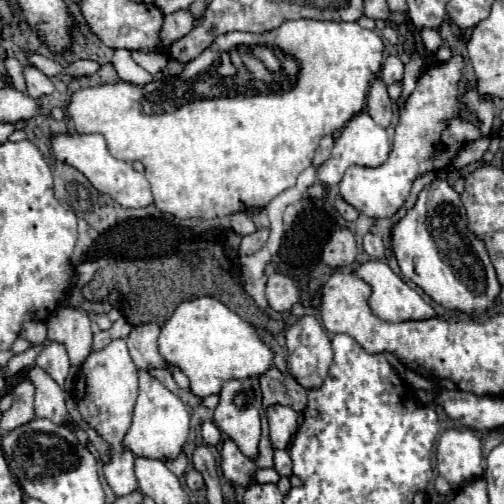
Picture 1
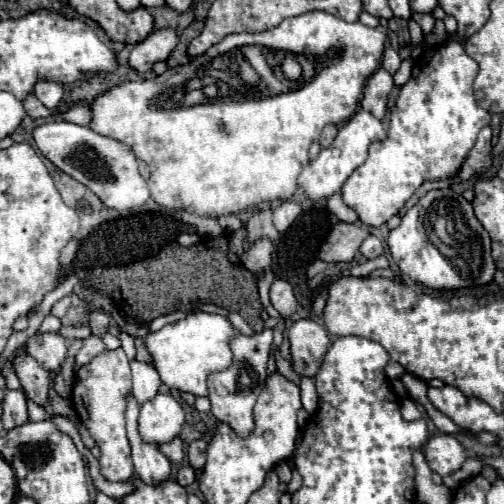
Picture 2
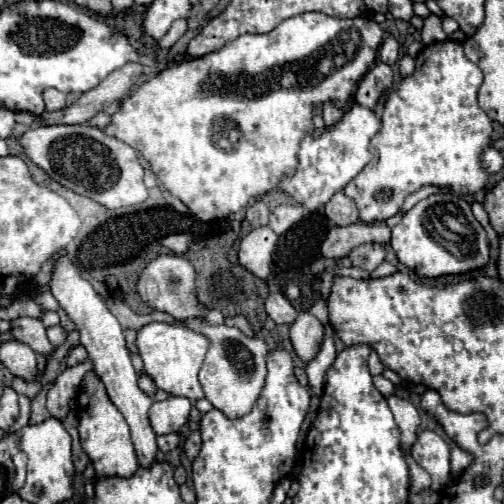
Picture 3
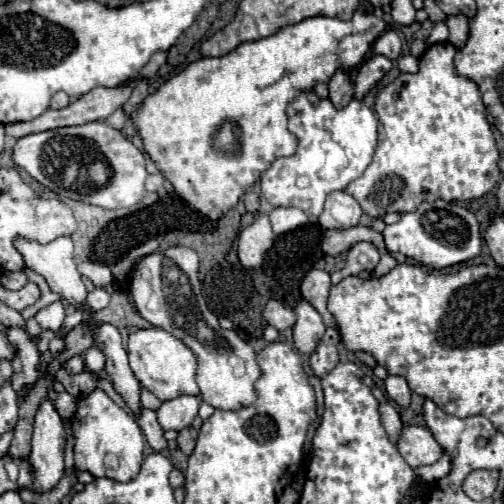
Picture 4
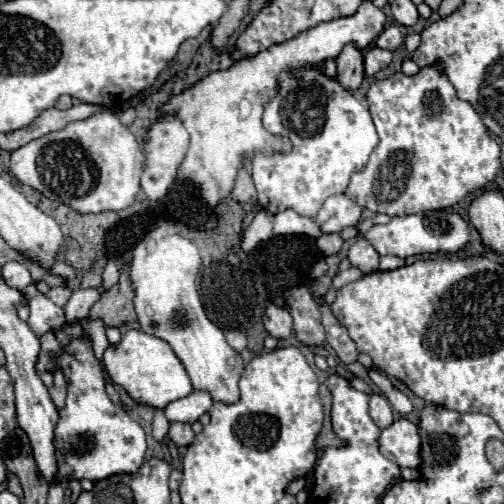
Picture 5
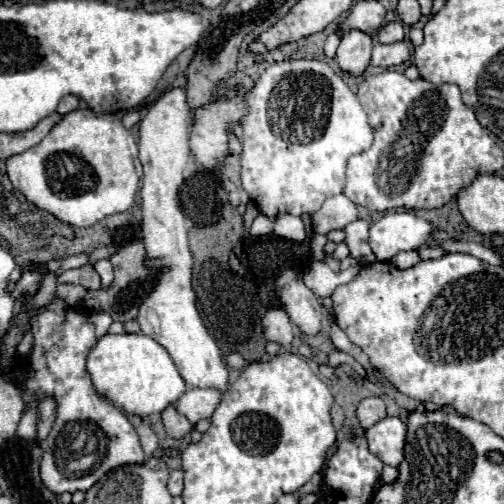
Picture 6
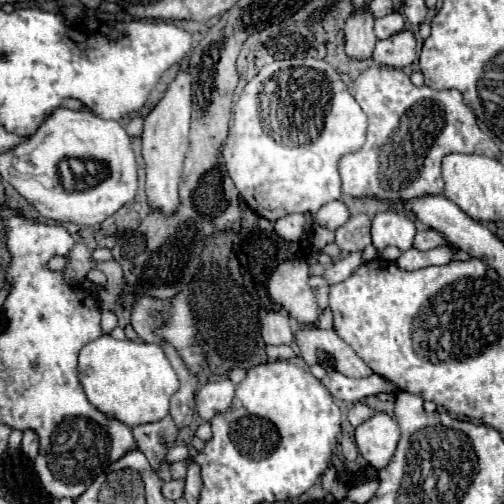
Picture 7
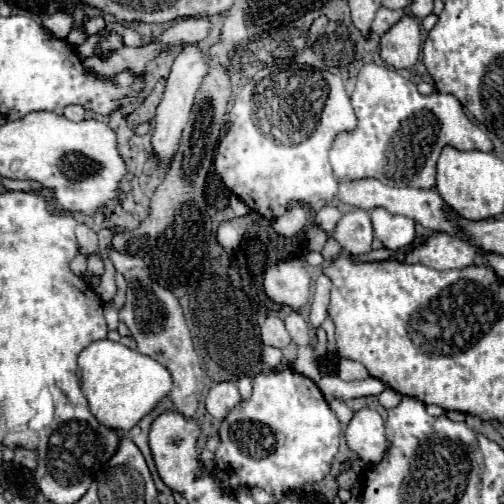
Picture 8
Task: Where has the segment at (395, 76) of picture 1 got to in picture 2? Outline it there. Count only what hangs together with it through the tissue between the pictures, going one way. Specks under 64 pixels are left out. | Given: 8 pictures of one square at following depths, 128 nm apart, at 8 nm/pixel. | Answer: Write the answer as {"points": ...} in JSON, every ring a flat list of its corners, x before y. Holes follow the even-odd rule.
{"points":[[386,48,386,50,384,50,382,66,384,66,390,74,394,74,394,72,398,70,398,66,400,66,400,56,398,56,398,52,396,52,394,48]]}

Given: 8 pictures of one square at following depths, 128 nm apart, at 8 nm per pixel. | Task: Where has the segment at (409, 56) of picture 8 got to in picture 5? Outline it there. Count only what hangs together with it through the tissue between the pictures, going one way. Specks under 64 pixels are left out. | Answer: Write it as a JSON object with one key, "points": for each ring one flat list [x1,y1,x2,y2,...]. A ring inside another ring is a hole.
{"points":[[372,46,372,48,368,50,368,54,364,56,364,70,366,70,366,76,372,76,372,74,376,74,380,68,388,66,388,64,392,62,392,56,394,56,394,52,384,52,382,48]]}

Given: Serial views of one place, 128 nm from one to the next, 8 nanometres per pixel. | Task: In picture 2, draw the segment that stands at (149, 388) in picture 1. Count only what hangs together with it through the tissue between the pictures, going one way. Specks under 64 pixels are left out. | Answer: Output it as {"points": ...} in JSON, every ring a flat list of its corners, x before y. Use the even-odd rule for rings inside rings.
{"points":[[156,394,140,408,138,430,140,436,154,444,164,444,180,434,186,414,182,406,168,394]]}

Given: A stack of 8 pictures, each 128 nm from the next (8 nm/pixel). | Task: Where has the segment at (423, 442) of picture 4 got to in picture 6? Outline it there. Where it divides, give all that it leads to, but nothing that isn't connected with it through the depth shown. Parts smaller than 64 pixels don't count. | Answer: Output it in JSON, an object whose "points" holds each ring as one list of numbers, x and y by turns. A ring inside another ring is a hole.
{"points":[[386,416,366,430,366,440,370,452,386,466,398,466,404,458,402,450,406,440,406,424,400,418]]}

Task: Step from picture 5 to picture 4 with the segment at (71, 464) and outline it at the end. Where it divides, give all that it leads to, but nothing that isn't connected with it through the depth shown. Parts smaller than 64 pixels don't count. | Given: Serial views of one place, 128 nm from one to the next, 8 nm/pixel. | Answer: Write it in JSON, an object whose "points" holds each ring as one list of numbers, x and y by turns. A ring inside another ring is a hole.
{"points":[[100,388,78,400,70,428,78,472,90,472,94,478,110,478,118,482,128,482,140,472,140,464,144,460,144,434,134,418,116,406]]}

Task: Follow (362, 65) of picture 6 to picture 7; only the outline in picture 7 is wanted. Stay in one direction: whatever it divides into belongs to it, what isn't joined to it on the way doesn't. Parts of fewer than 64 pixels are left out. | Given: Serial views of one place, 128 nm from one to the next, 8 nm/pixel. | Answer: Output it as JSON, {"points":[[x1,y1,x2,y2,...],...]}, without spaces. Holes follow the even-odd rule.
{"points":[[366,4,360,12,352,12,346,20,346,52,352,58,370,58,376,36,374,36,374,16,370,6]]}

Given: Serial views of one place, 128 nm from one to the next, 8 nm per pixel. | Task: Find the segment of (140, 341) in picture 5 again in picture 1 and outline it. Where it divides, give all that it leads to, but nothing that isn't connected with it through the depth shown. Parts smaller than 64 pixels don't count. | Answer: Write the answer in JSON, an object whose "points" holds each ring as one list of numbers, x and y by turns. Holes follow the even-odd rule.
{"points":[[196,298,182,302,172,318,162,326,158,350,168,366,176,366,190,380,190,390,204,398,218,394,230,378,248,378,266,372,272,366,272,350,260,340,258,330,228,310,216,298]]}

